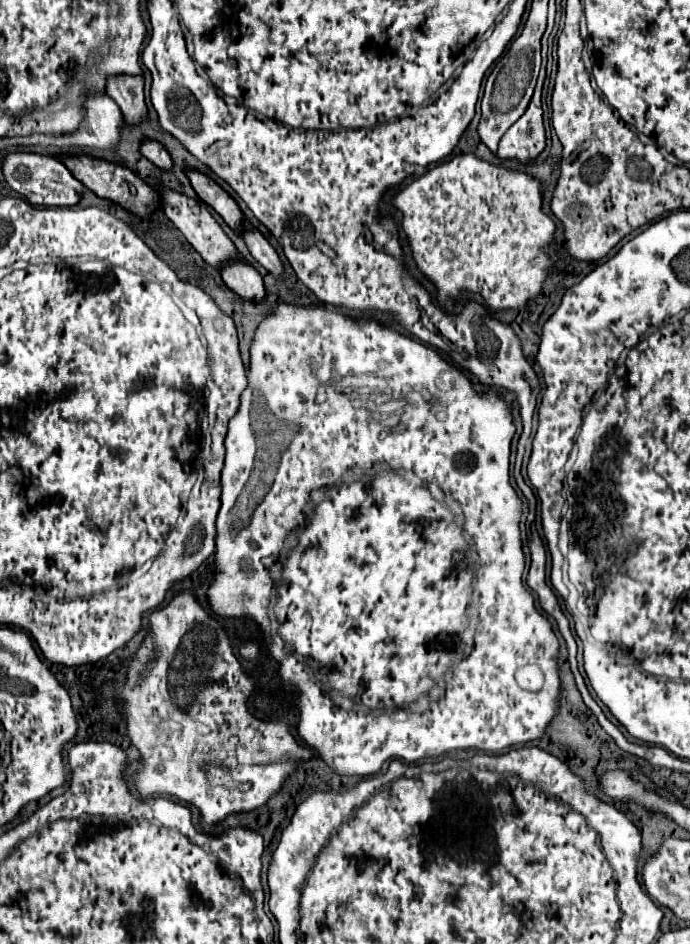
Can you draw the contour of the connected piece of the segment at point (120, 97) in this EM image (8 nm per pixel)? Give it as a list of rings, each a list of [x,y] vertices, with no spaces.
[[[109,77],[107,95],[119,105],[127,125],[139,125],[147,119],[147,105],[143,97],[141,77]]]

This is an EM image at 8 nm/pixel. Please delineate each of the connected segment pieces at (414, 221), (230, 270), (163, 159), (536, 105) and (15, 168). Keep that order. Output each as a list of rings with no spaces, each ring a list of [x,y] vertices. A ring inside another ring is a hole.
[[[463,153],[401,188],[393,195],[391,205],[403,215],[403,231],[413,261],[437,289],[437,301],[443,307],[451,307],[451,303],[445,303],[443,293],[453,301],[461,291],[471,291],[479,293],[491,311],[517,311],[543,291],[547,273],[553,267],[553,259],[545,253],[545,247],[555,239],[555,221],[541,209],[543,187],[537,177],[493,165],[475,153]]]
[[[231,263],[221,269],[225,285],[245,301],[261,303],[265,299],[265,287],[261,275],[249,263]]]
[[[145,141],[143,147],[141,147],[141,153],[151,161],[155,163],[159,169],[163,171],[171,171],[173,169],[173,161],[171,161],[171,155],[165,151],[165,147],[157,141]]]
[[[535,89],[535,95],[527,111],[509,127],[509,131],[499,141],[497,155],[501,159],[531,161],[545,147],[545,127],[543,127],[543,109],[541,109],[541,89]]]
[[[13,153],[7,155],[3,161],[3,175],[7,183],[21,193],[23,197],[29,199],[33,205],[49,205],[49,207],[73,207],[79,203],[85,185],[77,181],[71,171],[57,159],[47,157],[47,155],[37,155],[37,153]]]

